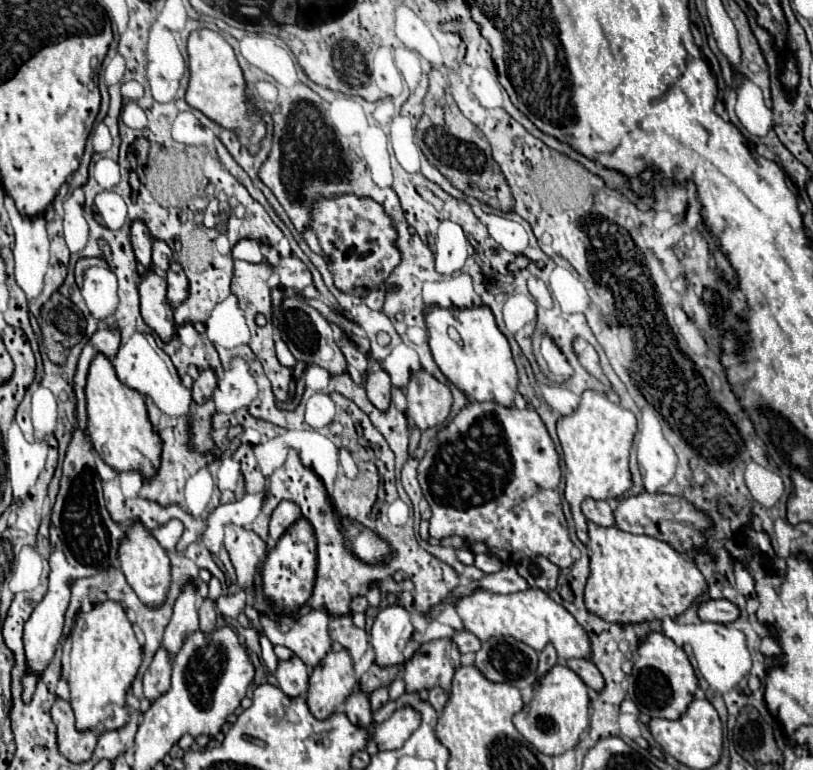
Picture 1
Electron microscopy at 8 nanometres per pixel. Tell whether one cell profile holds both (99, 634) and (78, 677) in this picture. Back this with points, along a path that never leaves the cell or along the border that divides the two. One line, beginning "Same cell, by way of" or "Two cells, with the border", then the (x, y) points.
Same cell, by way of (101, 655)

